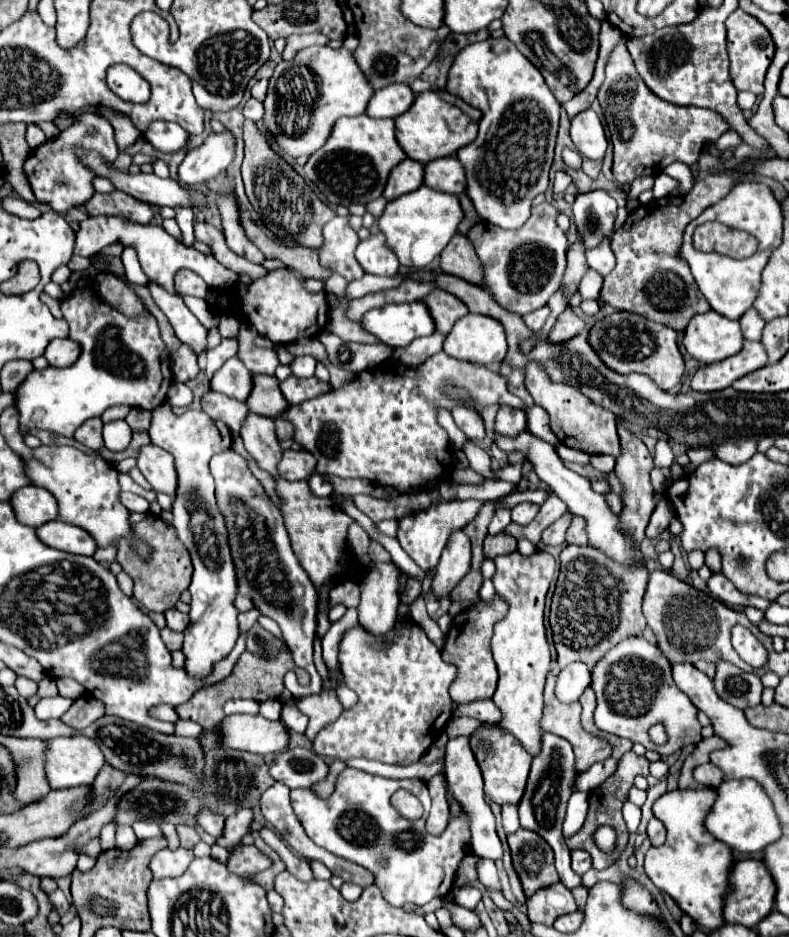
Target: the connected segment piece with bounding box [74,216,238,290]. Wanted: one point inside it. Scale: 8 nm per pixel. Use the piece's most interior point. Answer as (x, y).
(161, 255)

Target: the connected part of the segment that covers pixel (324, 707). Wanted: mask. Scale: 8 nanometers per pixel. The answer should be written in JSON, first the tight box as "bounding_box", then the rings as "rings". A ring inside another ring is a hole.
{"bounding_box":[296,674,344,740],"rings":[[[330,674],[330,680],[332,680],[332,690],[328,690],[328,692],[322,690],[320,694],[312,694],[312,696],[308,696],[308,698],[296,700],[298,710],[302,710],[302,712],[310,718],[308,730],[306,730],[306,738],[308,738],[308,740],[314,740],[314,738],[318,736],[318,732],[320,732],[324,726],[332,724],[332,722],[340,716],[340,712],[344,710],[342,704],[338,702],[336,694],[334,694],[334,686],[336,686],[336,680],[338,680],[338,678]]]}

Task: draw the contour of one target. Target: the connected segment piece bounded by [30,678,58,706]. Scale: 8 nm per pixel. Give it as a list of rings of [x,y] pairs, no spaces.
[[[44,678],[44,680],[40,680],[40,682],[38,682],[38,692],[30,698],[30,706],[34,706],[34,702],[36,702],[36,700],[40,700],[40,698],[44,698],[44,696],[56,695],[58,695],[58,688],[54,679]]]

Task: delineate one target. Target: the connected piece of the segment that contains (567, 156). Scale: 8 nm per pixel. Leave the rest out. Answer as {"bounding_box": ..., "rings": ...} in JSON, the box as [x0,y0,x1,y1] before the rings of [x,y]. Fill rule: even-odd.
{"bounding_box":[562,148,582,168],"rings":[[[564,148],[562,156],[564,156],[564,164],[566,164],[566,166],[570,166],[570,168],[580,168],[580,166],[582,166],[582,156],[580,156],[580,152],[570,150],[570,148]]]}

